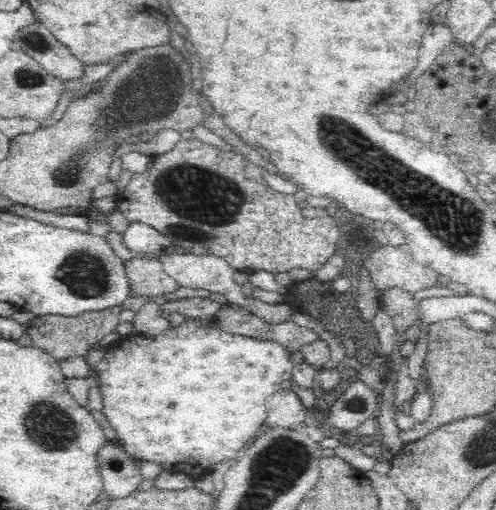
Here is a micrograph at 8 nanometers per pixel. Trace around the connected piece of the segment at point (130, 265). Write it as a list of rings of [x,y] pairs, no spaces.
[[[135,255],[131,260],[124,261],[124,265],[133,296],[160,300],[160,294],[173,291],[177,287],[176,279],[166,274],[157,258]]]

